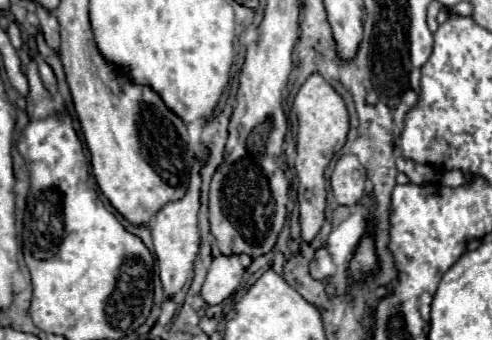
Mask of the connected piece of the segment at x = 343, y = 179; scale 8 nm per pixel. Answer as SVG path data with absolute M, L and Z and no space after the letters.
M341 155L331 175L331 189L335 201L339 205L355 205L363 199L365 185L367 173L359 159L355 155Z

